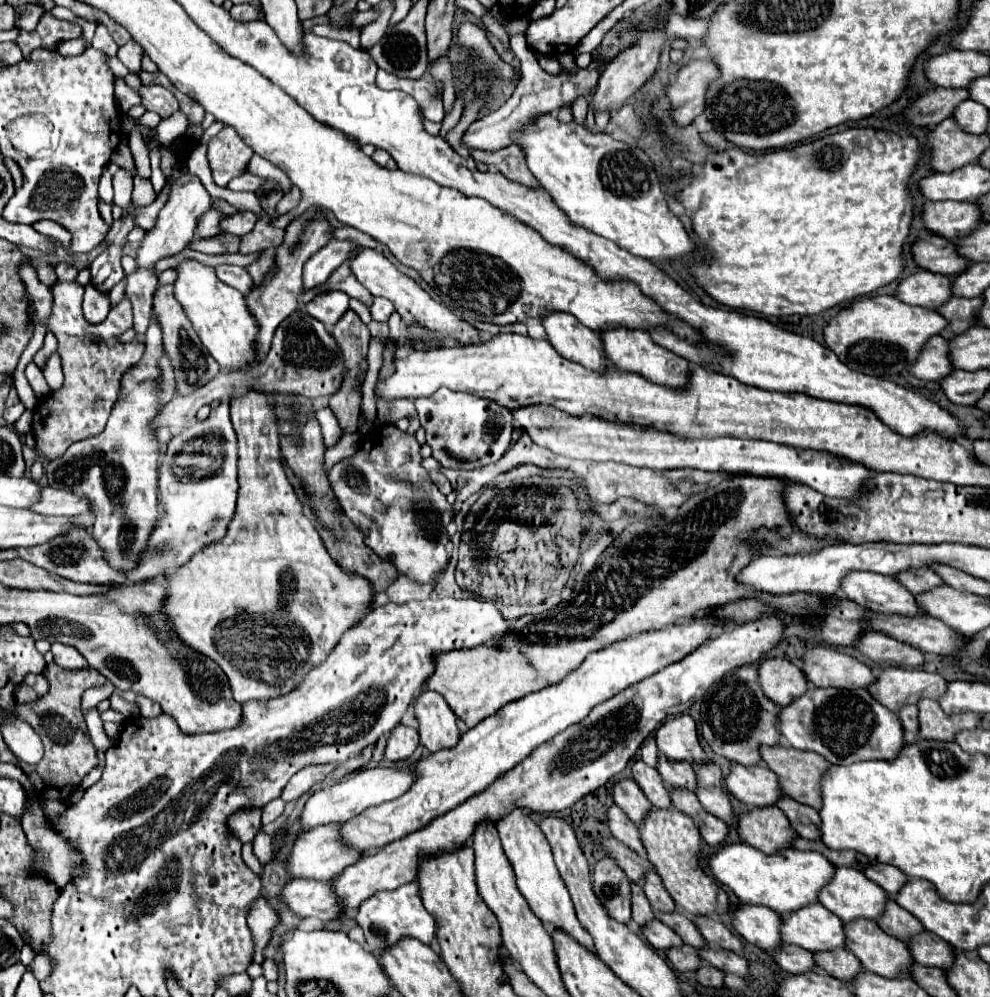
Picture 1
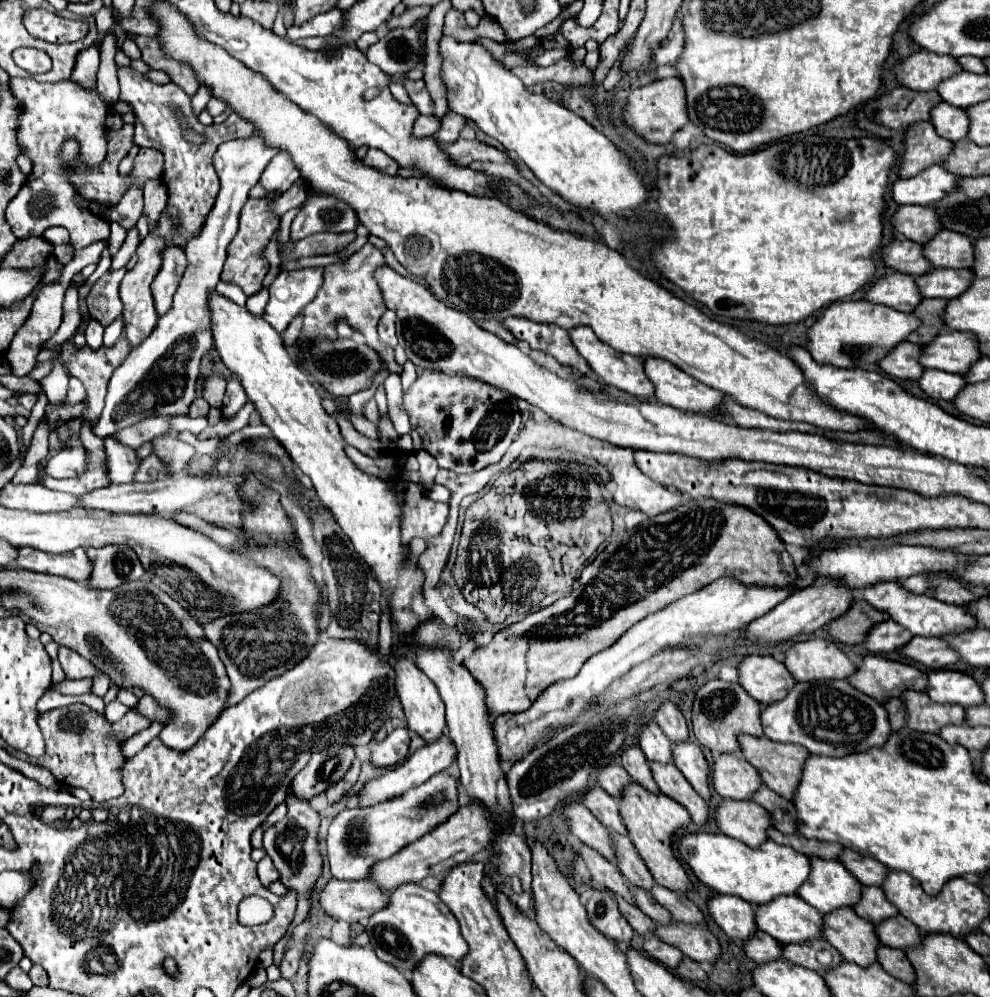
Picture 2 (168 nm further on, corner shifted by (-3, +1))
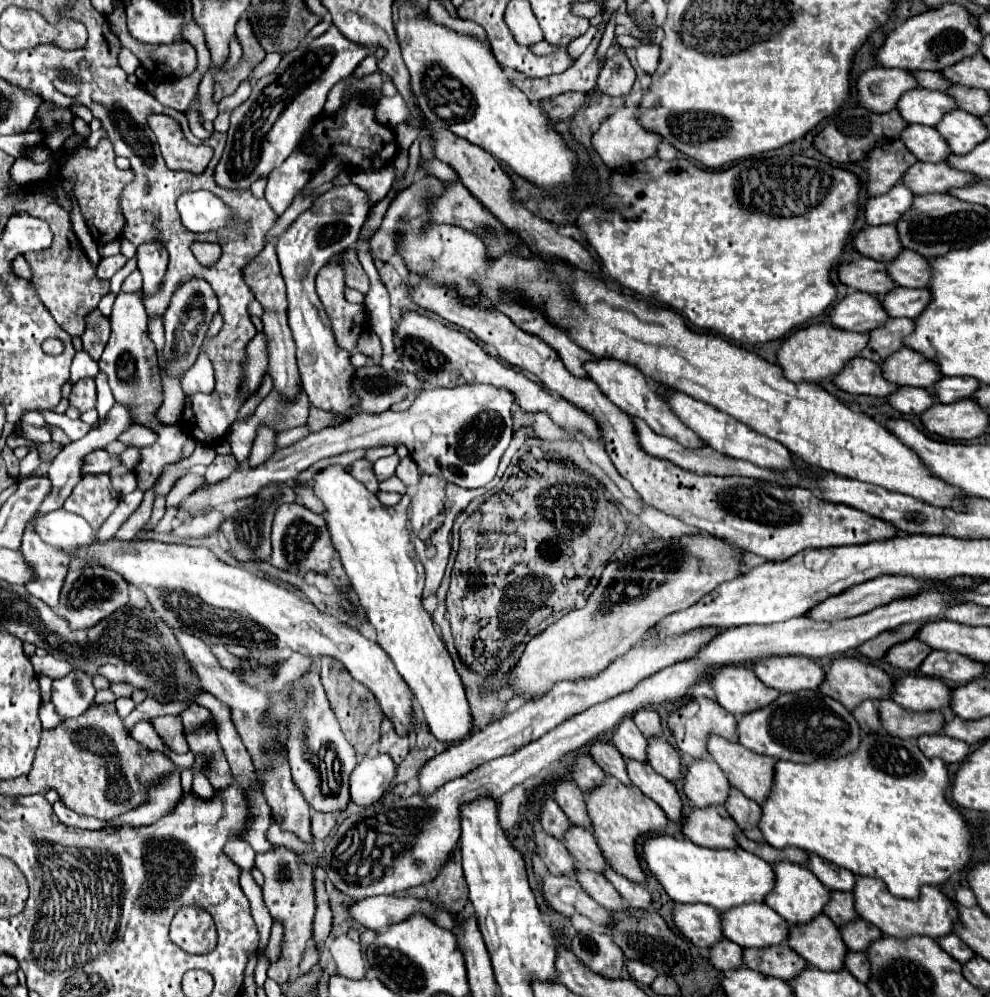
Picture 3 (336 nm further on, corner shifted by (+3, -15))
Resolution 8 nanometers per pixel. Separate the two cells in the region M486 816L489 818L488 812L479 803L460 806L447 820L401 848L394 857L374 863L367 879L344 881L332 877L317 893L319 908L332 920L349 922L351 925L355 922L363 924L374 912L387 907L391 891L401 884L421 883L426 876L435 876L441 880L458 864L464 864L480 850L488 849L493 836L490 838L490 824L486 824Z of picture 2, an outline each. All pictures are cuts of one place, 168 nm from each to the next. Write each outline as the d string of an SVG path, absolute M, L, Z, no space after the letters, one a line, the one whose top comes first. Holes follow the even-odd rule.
M479 803L460 806L447 820L426 832L425 836L410 842L407 847L401 848L394 857L374 863L367 879L389 893L401 884L421 883L426 876L443 879L449 870L458 864L464 864L474 854L488 849L491 845L493 836L490 838L490 824L486 824L486 816L489 818L488 812Z
M333 877L317 893L318 906L323 913L327 914L332 920L349 922L351 925L355 922L363 924L374 912L387 907L390 897L391 893L378 888L378 885L374 885L368 879L344 881Z

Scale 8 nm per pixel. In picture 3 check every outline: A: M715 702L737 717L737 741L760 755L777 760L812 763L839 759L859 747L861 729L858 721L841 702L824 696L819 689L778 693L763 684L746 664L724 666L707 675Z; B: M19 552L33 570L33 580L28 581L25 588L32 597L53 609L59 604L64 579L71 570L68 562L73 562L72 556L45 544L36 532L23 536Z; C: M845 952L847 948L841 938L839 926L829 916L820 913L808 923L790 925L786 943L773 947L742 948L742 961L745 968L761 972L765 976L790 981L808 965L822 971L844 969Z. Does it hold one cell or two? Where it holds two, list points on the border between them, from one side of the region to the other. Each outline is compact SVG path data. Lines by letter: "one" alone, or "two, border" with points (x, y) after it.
A: two, border (780, 695), (766, 705), (737, 717)
B: one
C: two, border (785, 944), (797, 953), (808, 964)

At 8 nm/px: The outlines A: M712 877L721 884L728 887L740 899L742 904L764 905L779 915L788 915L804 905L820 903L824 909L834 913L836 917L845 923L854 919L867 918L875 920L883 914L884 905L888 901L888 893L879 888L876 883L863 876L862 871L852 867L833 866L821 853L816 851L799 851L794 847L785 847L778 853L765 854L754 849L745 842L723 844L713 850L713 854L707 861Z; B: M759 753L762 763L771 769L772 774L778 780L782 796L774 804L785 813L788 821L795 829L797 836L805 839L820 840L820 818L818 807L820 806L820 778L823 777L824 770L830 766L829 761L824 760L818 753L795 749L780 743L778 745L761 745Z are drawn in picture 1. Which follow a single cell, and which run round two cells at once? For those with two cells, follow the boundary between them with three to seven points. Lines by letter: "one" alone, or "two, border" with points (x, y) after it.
A: two, border (835, 866), (829, 880), (818, 891), (818, 902)
B: two, border (782, 796), (789, 796), (802, 804), (810, 805), (817, 809)

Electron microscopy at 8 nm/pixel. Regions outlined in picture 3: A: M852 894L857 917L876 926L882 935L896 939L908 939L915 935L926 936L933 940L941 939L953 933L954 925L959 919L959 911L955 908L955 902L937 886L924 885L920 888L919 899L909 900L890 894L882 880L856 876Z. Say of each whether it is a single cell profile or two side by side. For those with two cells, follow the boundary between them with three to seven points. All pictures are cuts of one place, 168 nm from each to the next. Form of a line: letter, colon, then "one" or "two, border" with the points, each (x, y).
A: one

